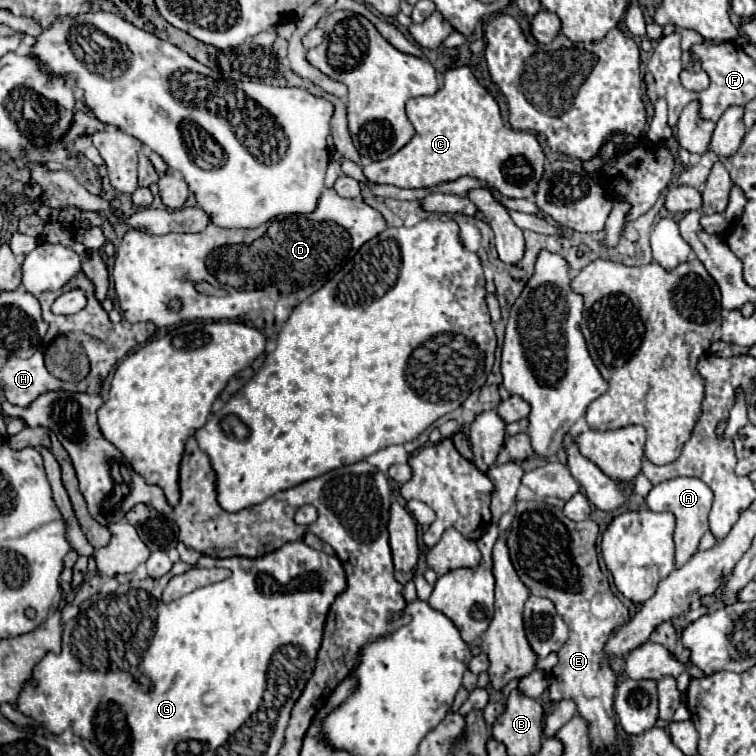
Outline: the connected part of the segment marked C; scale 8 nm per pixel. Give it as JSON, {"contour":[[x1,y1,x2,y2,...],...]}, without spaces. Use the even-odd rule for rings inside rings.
{"contour":[[468,66,448,68,444,74,444,86,434,96,412,98,406,104,410,122,416,128,414,138,396,154,386,160,364,166,364,176,376,184,392,184,398,188,432,188,442,182,452,182,460,176,472,176,494,186,506,198,534,198,536,186,544,176,544,152,530,132,516,132,504,126,496,100,478,84]]}

